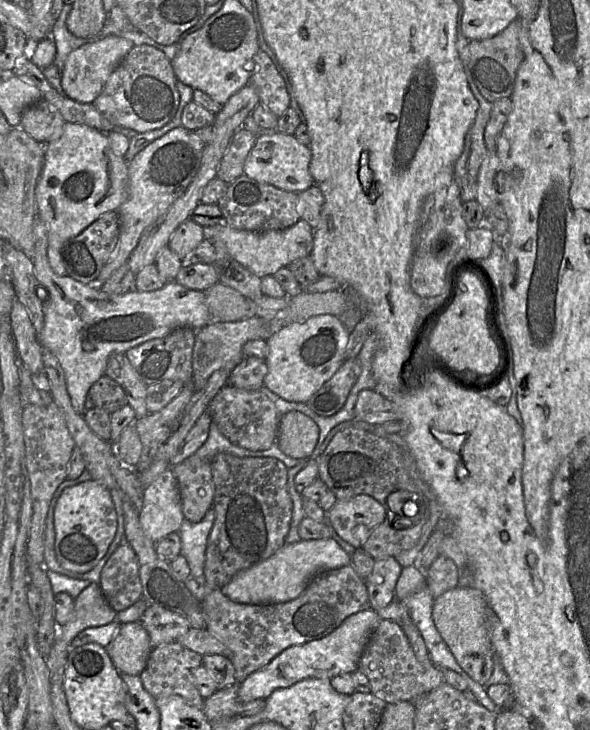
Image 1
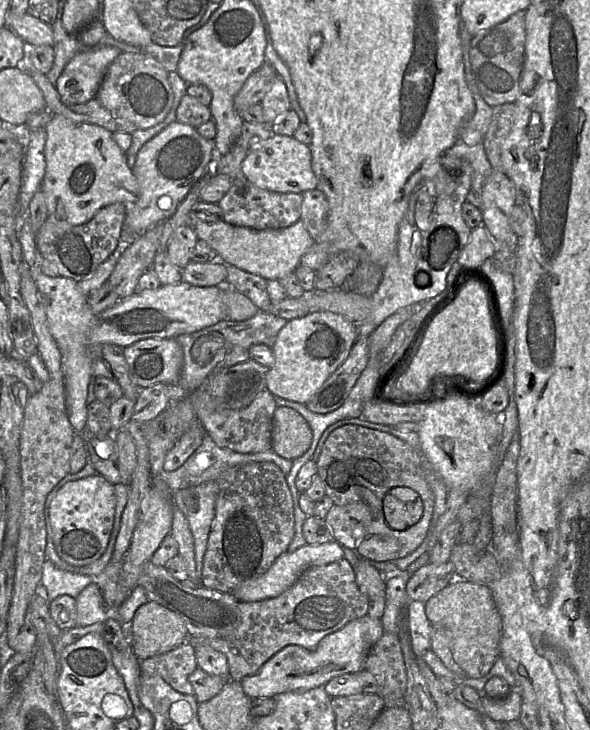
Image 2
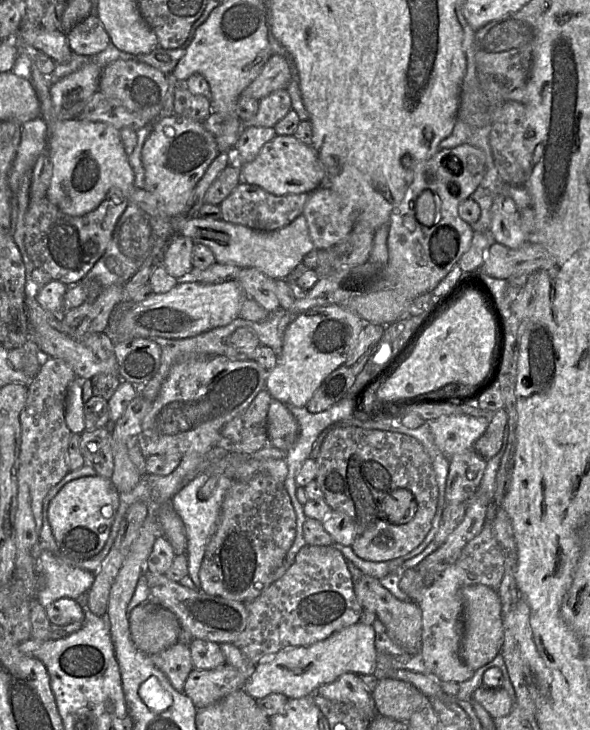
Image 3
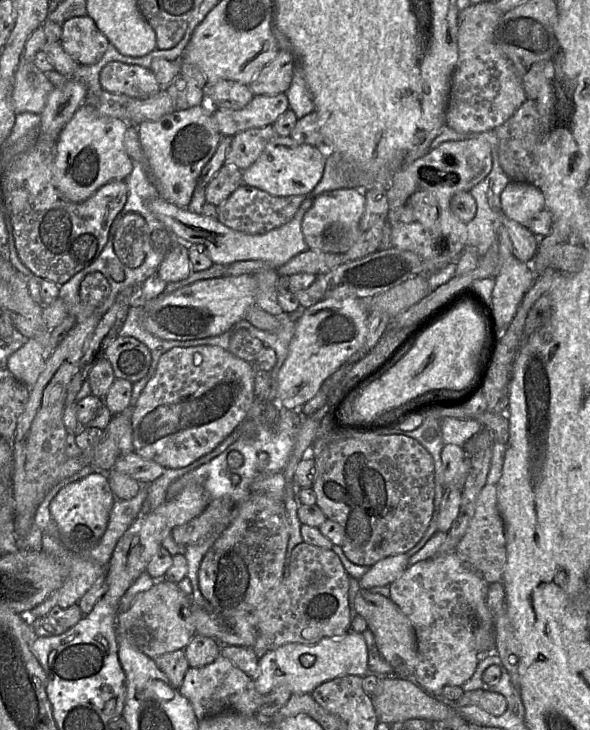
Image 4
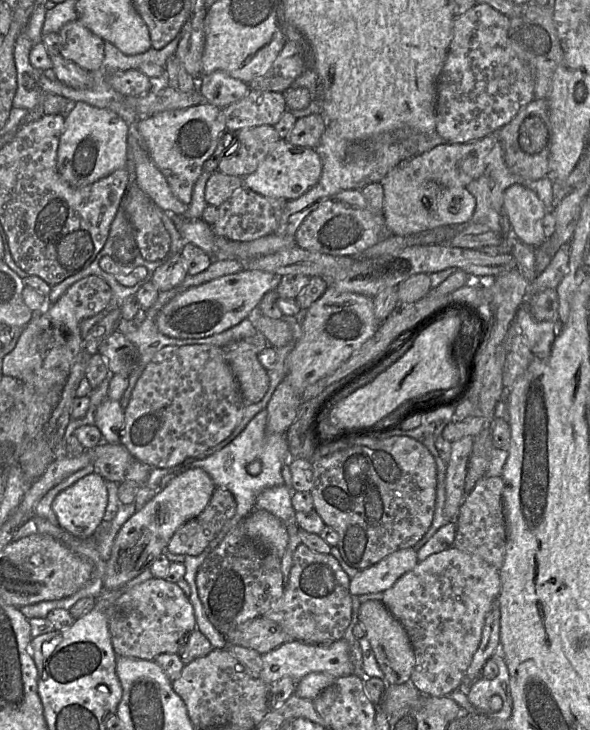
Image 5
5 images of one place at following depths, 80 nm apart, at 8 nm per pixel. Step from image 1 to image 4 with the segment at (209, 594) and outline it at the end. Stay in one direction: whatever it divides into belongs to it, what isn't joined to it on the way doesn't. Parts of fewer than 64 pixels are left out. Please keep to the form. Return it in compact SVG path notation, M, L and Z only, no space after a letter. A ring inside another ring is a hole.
M298 544L292 552L289 575L254 610L258 637L253 651L261 657L285 644L313 645L325 638L343 636L351 630L349 588L350 576L333 550Z

